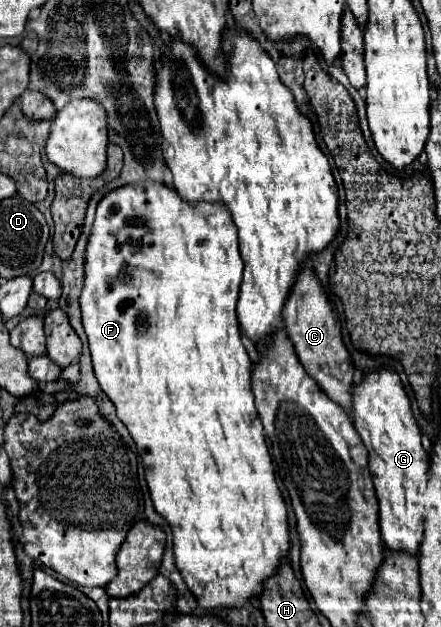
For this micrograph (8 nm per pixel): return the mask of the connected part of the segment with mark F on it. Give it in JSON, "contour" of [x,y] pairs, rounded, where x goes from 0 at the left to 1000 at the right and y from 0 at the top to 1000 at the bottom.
{"contour":[[[331,289],[322,295],[286,295],[263,305],[249,305],[222,324],[218,352],[195,397],[195,445],[181,474],[186,515],[204,547],[213,598],[231,624],[263,646],[263,659],[272,671],[290,681],[308,707],[313,726],[327,742],[331,770],[340,780],[349,812],[390,841],[399,904],[413,914],[426,939],[444,952],[449,965],[467,974],[499,968],[544,968],[558,965],[567,955],[585,955],[599,943],[599,930],[630,914],[630,904],[653,892],[653,879],[658,879],[653,815],[644,793],[626,774],[617,729],[608,722],[608,710],[599,700],[599,681],[576,649],[571,585],[567,585],[571,579],[549,550],[540,506],[535,506],[535,480],[544,467],[549,432],[553,432],[553,416],[540,400],[535,359],[522,352],[522,340],[512,340],[512,327],[485,327],[485,324],[435,327],[413,321],[395,301],[345,289]]]}

